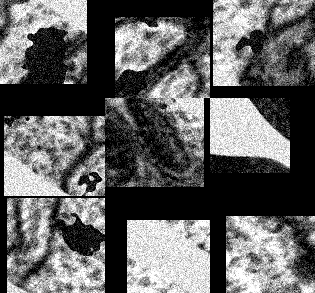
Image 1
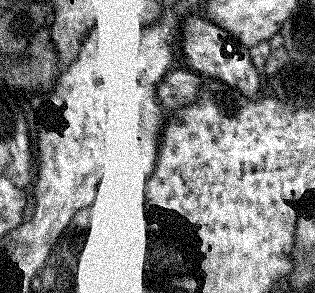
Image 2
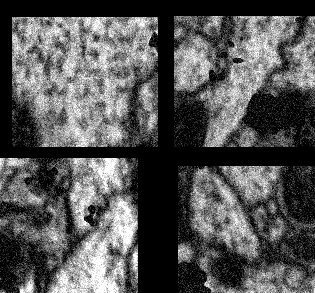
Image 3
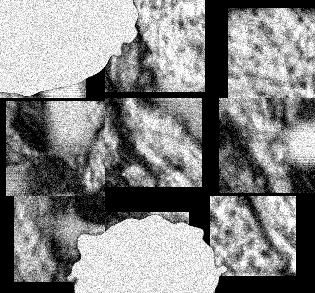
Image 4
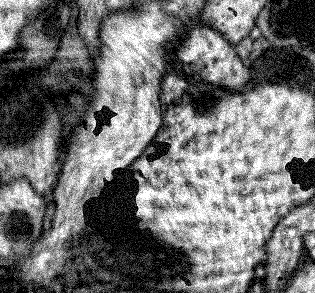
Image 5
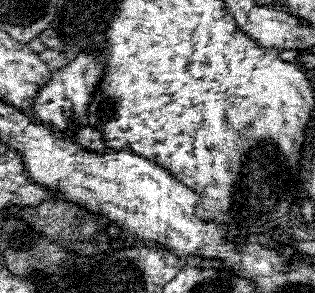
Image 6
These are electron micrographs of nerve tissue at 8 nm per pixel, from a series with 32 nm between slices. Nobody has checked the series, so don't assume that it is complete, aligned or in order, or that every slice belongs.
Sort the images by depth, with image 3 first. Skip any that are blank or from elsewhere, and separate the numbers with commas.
3, 1, 2, 4, 5, 6

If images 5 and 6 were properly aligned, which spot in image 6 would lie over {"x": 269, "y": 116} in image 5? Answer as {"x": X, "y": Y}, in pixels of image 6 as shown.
{"x": 142, "y": 40}

